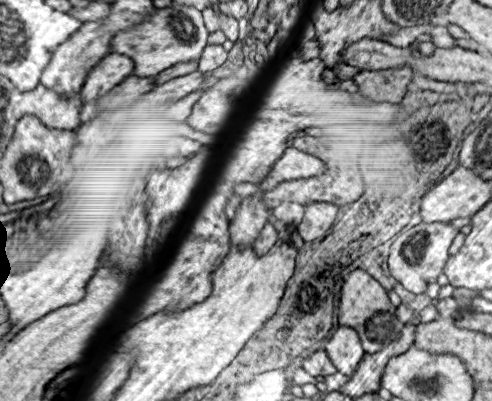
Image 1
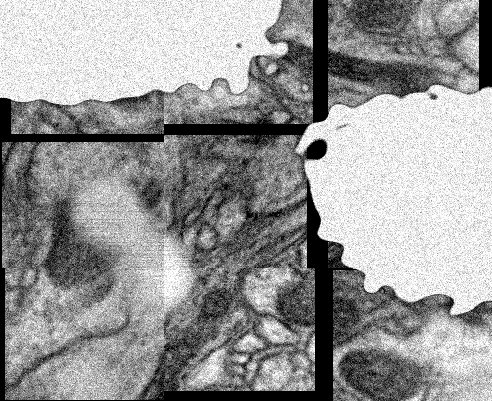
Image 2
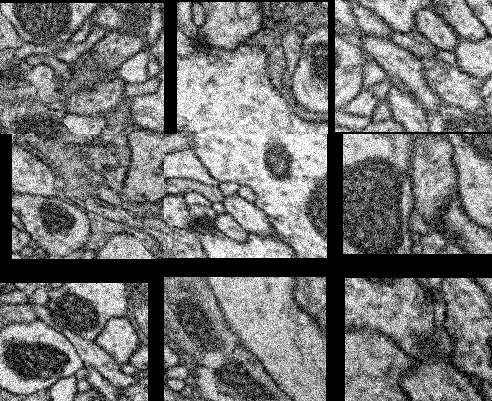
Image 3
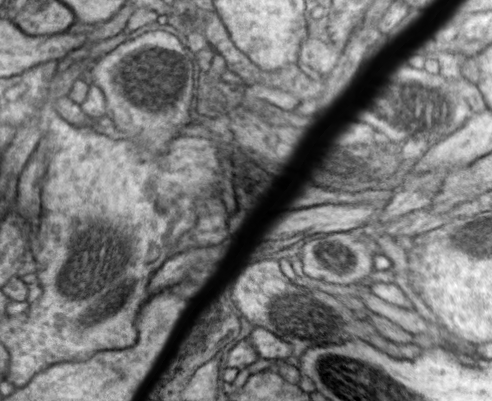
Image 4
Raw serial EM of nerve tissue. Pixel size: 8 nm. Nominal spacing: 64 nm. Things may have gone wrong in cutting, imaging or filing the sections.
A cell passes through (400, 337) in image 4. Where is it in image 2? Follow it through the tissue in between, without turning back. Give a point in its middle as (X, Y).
(388, 312)

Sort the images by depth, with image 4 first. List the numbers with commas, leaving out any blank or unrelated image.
4, 2, 3, 1

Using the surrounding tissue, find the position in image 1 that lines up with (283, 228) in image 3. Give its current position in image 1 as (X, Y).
(210, 252)

